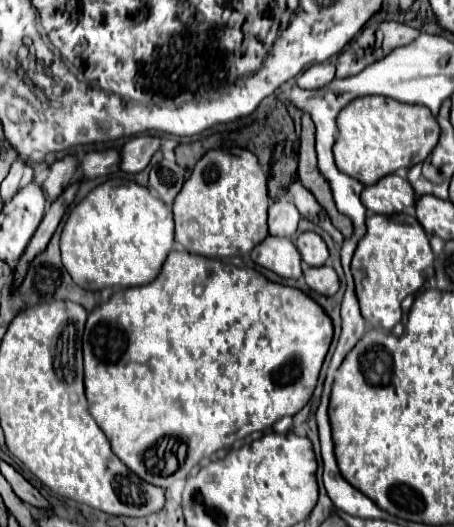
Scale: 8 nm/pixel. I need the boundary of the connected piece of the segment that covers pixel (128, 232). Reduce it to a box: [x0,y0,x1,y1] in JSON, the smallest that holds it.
[62,182,174,290]

